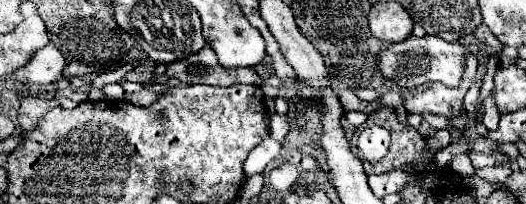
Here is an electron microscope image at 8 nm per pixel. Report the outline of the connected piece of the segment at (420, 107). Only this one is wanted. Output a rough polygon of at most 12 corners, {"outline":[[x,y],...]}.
{"outline":[[467,55],[461,85],[433,83],[403,91],[407,113],[435,113],[447,119],[463,113],[463,97],[477,73]]}

